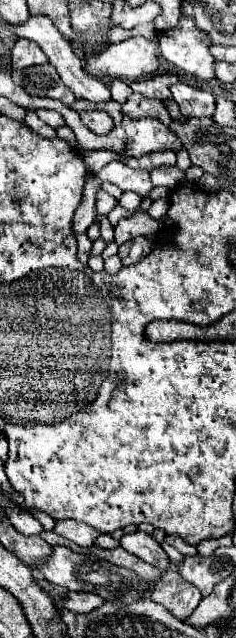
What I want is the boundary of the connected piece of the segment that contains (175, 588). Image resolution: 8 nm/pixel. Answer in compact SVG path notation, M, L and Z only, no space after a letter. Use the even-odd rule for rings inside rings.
M170 568L166 576L162 576L162 580L156 584L152 592L152 600L162 604L178 620L188 620L188 616L200 604L202 596L198 588L194 588L192 584L186 584L186 580L178 576L176 568Z

